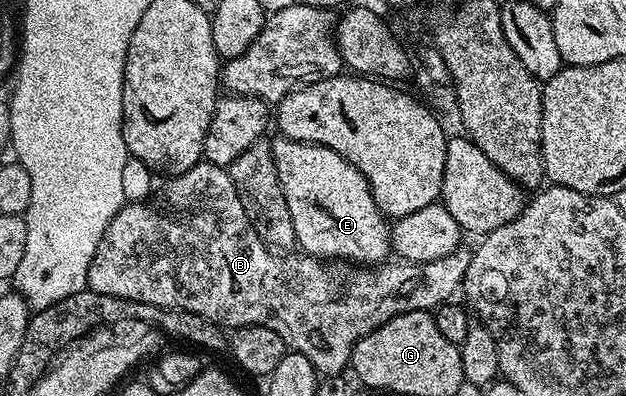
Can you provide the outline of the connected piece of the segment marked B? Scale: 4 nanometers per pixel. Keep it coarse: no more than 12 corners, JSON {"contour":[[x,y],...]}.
{"contour":[[203,159],[123,205],[87,289],[268,327],[319,374],[414,263],[279,255]]}

